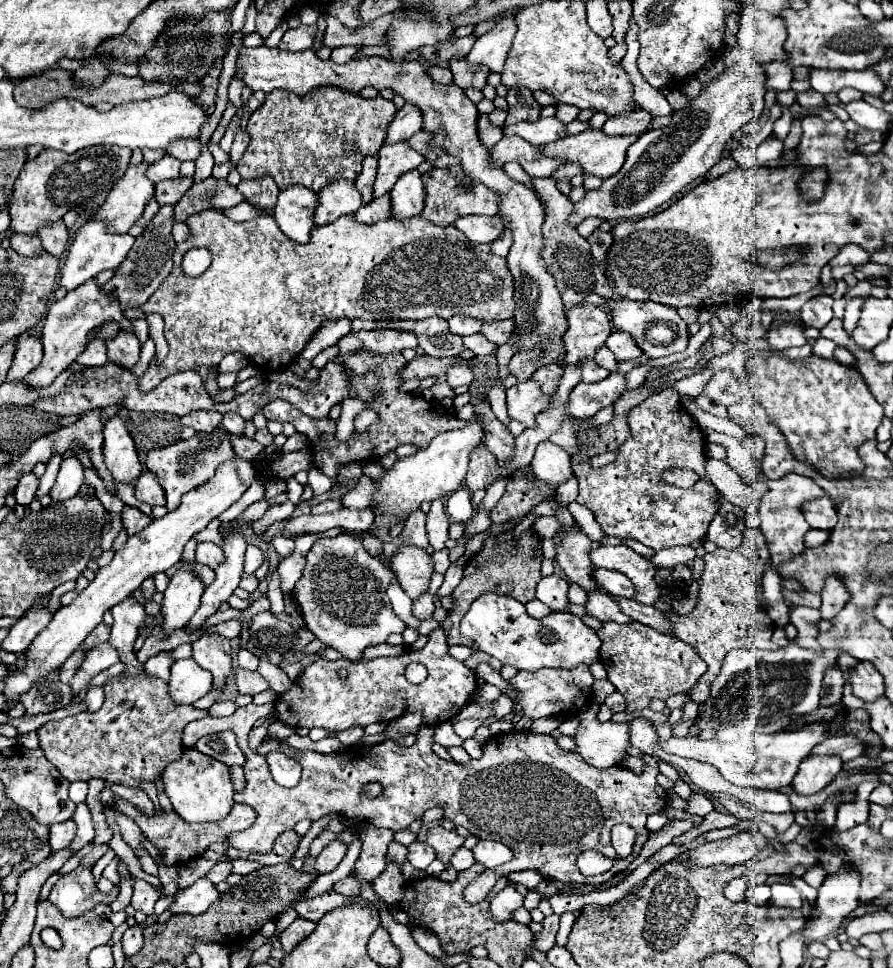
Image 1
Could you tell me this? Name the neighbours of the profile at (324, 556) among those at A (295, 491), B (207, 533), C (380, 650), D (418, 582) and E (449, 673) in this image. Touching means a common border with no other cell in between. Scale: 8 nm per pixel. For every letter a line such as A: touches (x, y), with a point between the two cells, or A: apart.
A: apart
B: apart
C: touches (369, 646)
D: touches (394, 573)
E: touches (351, 660)

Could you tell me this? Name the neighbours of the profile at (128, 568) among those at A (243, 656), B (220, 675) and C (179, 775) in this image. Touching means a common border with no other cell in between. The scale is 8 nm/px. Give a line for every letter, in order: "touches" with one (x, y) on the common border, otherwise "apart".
A: apart
B: apart
C: apart

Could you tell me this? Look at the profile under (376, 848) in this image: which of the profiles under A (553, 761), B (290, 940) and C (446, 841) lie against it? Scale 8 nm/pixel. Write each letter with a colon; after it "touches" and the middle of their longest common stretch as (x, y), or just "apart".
A: touches (378, 827)
B: apart
C: apart

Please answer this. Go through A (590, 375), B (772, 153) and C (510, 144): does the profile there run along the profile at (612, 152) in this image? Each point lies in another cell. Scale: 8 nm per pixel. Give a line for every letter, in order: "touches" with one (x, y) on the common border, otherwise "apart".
A: apart
B: apart
C: touches (548, 157)

